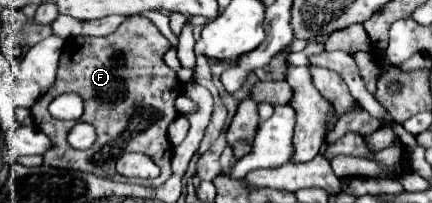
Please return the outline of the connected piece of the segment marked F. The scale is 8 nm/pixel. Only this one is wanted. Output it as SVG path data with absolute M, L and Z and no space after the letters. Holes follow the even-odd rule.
M129 16L113 34L103 36L103 38L93 38L93 36L77 36L77 38L69 38L65 42L65 50L59 62L59 70L57 70L57 80L53 84L53 88L31 108L33 114L33 122L37 124L39 130L43 130L51 142L55 142L55 146L51 146L51 150L47 150L45 164L47 166L55 166L55 168L69 168L69 170L83 170L83 172L91 172L95 176L103 176L103 178L113 178L117 180L117 170L115 170L115 162L123 152L143 152L141 148L147 148L147 156L153 158L153 162L161 168L161 176L155 180L147 180L147 186L161 186L169 176L171 176L171 142L167 138L167 126L177 118L177 108L175 108L175 98L183 92L181 90L181 82L177 80L177 72L171 70L165 62L163 62L163 54L171 48L169 40L157 30L157 26L153 22L149 22L143 16ZM63 92L75 92L83 98L85 102L85 112L79 118L81 122L91 122L97 130L97 142L93 144L93 148L81 152L81 150L73 150L67 144L67 132L71 130L71 126L75 124L75 120L69 122L61 122L57 118L53 118L47 110L49 102L53 96L63 94Z

